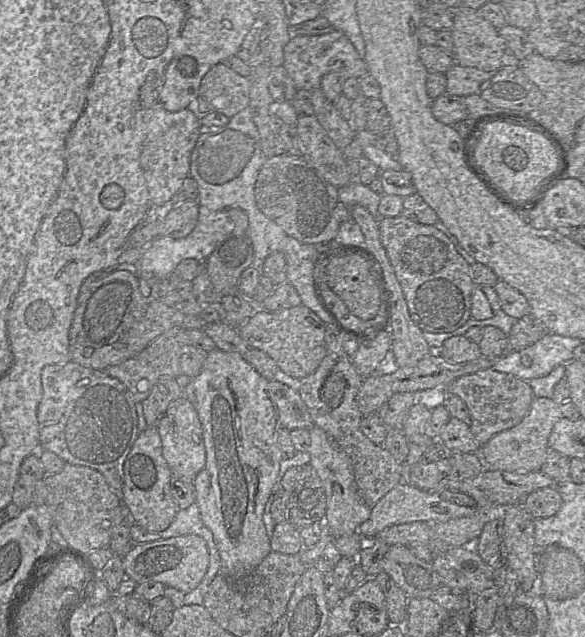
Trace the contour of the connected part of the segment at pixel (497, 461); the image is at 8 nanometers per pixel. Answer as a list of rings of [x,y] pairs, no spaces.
[[[534,398],[530,411],[518,425],[497,433],[486,444],[480,446],[478,456],[486,463],[485,470],[540,471],[549,451],[549,436],[555,423],[561,418],[560,406],[552,399]]]

